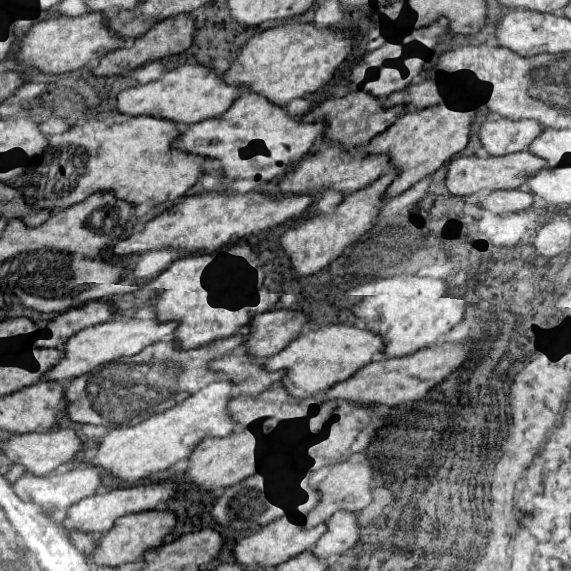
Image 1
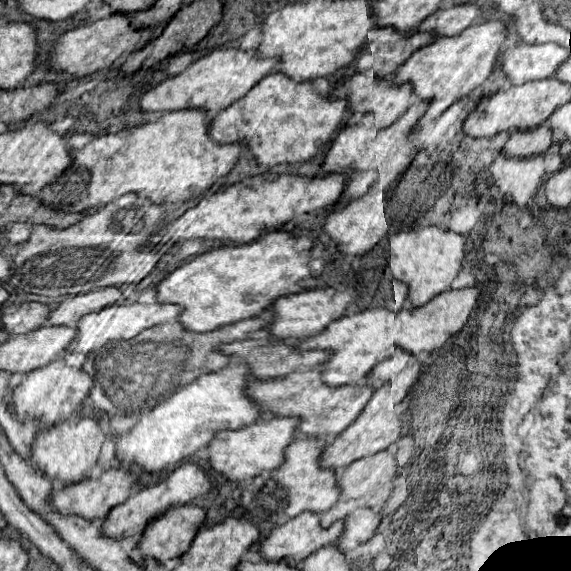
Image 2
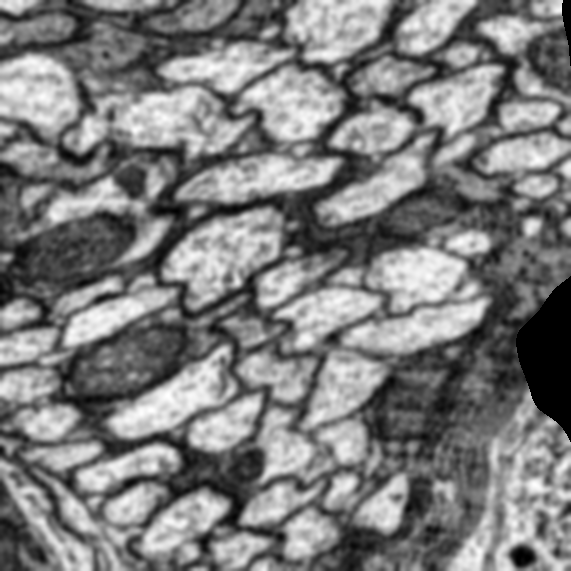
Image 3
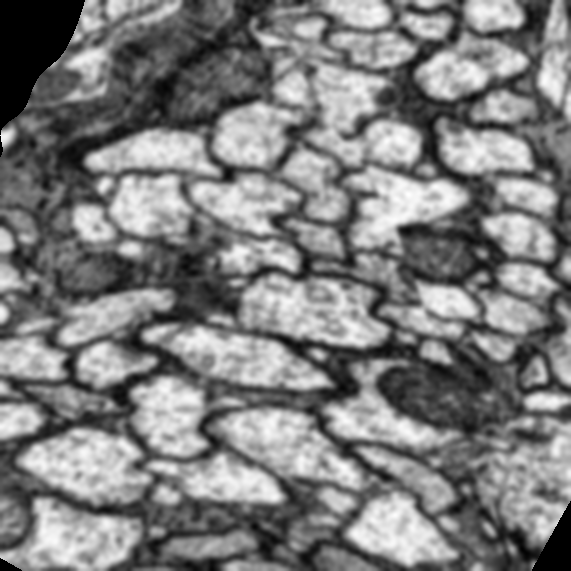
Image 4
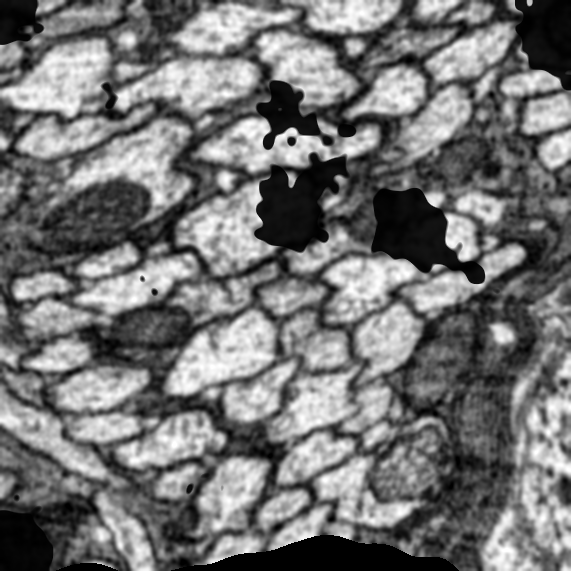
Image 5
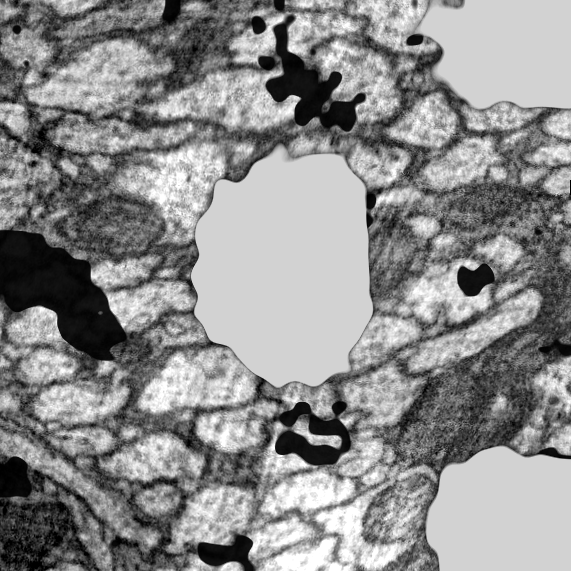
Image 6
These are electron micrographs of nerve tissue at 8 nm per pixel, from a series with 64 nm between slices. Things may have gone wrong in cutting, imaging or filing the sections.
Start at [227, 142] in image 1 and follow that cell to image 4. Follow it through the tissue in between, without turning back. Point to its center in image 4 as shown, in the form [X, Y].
[166, 412]

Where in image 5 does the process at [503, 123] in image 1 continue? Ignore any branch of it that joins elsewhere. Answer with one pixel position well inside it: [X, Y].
[538, 82]

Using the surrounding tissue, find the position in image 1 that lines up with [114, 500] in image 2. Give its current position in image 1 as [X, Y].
[94, 491]

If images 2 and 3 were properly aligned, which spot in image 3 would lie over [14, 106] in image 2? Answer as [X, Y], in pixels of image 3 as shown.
[7, 38]

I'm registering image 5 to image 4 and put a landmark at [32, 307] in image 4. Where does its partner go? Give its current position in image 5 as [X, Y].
[481, 111]

